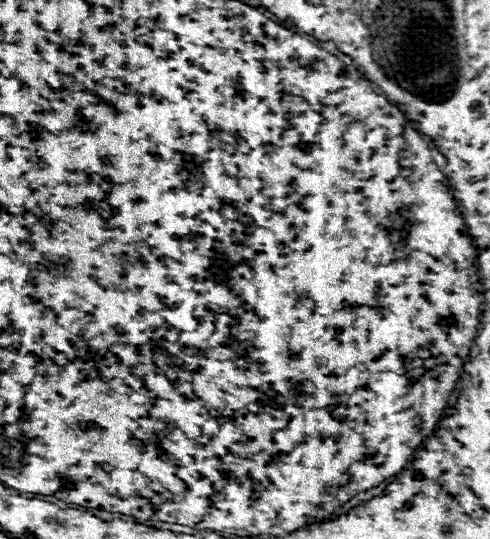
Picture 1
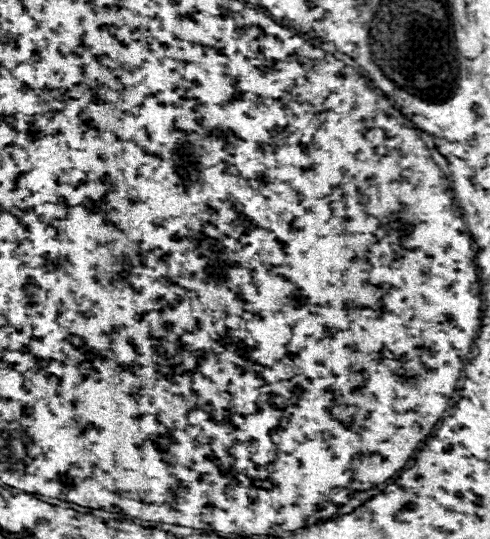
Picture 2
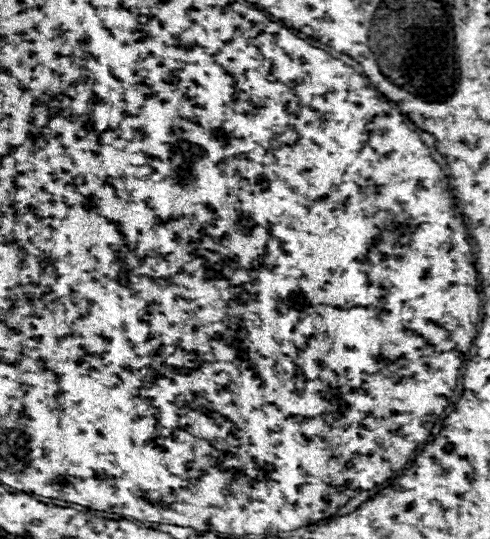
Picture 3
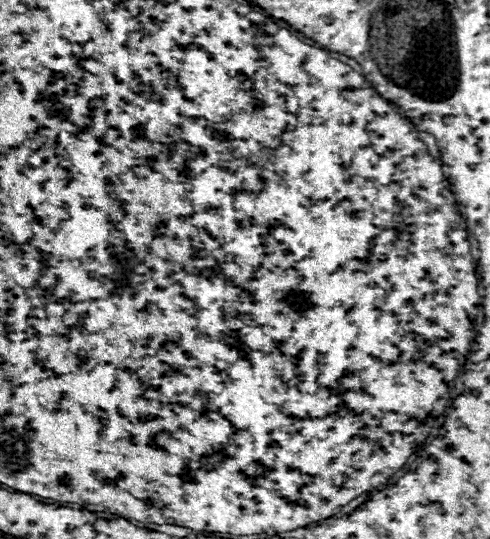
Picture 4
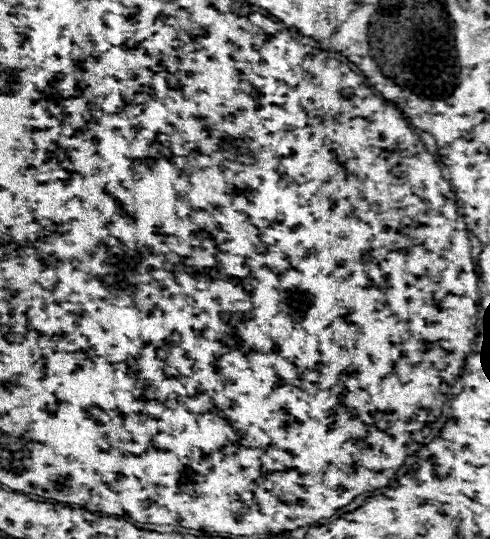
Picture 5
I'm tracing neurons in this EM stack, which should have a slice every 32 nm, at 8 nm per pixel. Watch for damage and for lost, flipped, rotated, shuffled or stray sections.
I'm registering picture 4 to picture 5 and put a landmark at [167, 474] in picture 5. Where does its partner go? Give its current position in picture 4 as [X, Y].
[167, 474]

